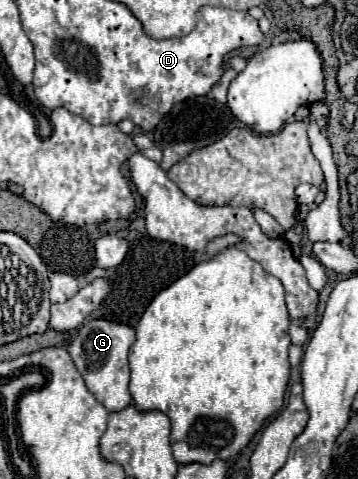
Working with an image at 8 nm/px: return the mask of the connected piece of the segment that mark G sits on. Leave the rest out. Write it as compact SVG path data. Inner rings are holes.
M92 318L84 322L84 326L78 330L78 336L68 346L68 352L78 372L82 372L86 386L98 398L98 402L102 402L110 412L118 412L132 402L128 390L128 382L130 382L128 352L134 342L136 342L136 332L132 326L104 320L104 318Z

